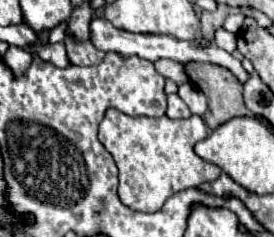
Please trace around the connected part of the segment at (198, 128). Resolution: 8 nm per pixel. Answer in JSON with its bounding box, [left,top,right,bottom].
[99,108,221,212]

